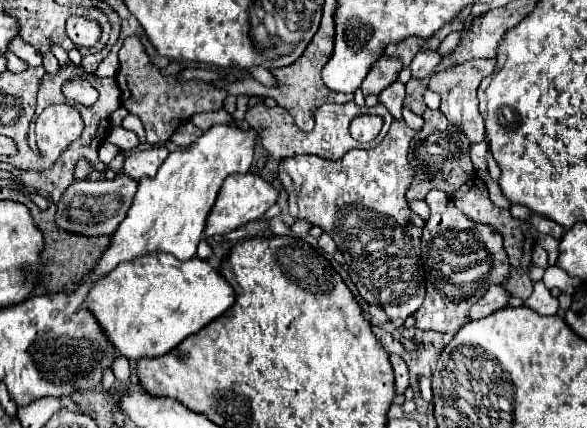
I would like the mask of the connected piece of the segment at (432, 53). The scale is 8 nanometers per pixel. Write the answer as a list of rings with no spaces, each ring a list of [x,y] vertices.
[[[420,50],[412,64],[410,64],[410,70],[412,70],[412,78],[426,78],[430,74],[436,72],[436,66],[440,64],[440,54],[436,50]]]

